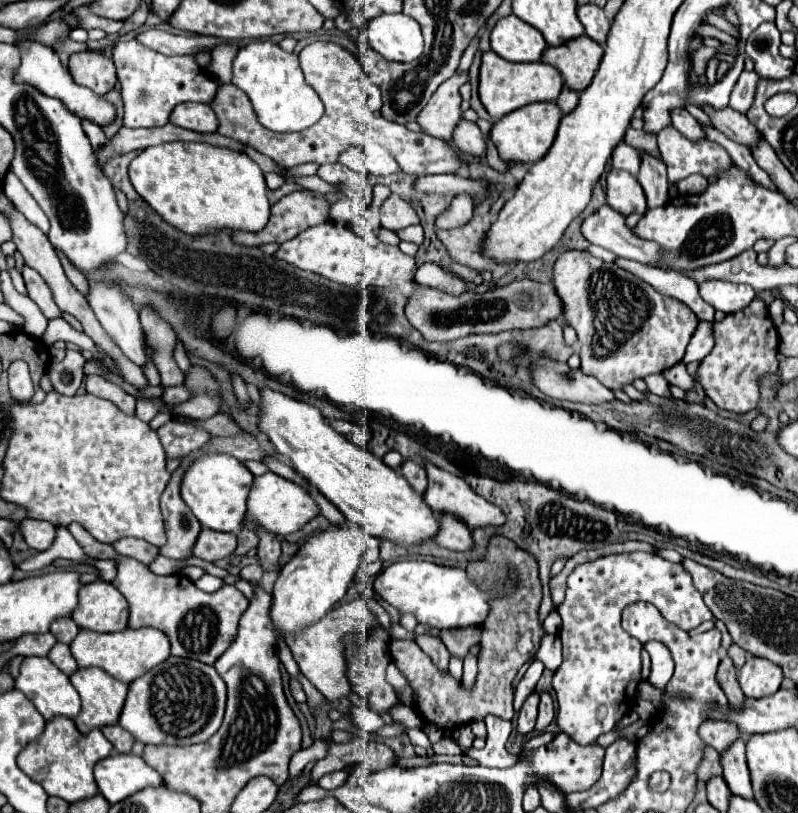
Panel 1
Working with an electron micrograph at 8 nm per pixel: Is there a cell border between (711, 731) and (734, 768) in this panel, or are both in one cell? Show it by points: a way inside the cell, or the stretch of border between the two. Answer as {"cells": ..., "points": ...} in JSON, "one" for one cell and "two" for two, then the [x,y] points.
{"cells":"two","points":[[720,753],[722,751],[725,751],[735,740],[743,738]]}

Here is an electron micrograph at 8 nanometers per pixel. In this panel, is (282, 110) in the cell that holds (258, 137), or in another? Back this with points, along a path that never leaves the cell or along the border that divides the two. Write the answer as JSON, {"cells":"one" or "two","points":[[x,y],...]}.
{"cells":"two","points":[[251,104],[255,114],[257,114],[258,123],[261,123],[262,127],[268,128],[273,132],[282,133],[300,132],[302,130]]}

